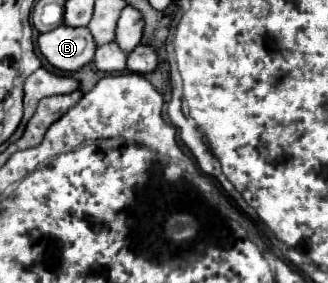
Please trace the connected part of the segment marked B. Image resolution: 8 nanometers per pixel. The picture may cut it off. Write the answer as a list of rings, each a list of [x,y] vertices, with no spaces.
[[[60,25],[38,37],[38,49],[52,67],[76,73],[94,59],[94,39],[86,27]]]

